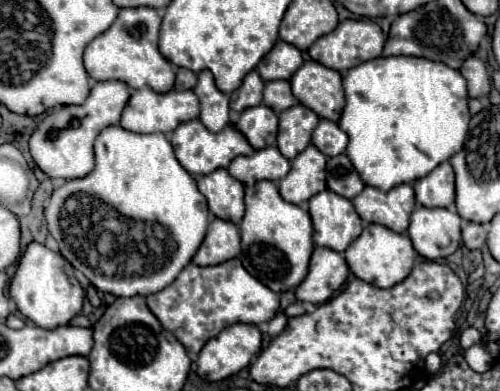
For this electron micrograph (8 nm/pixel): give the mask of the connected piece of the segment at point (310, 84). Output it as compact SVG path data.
M307 61L291 79L293 95L319 117L339 121L345 107L341 75L317 61Z

